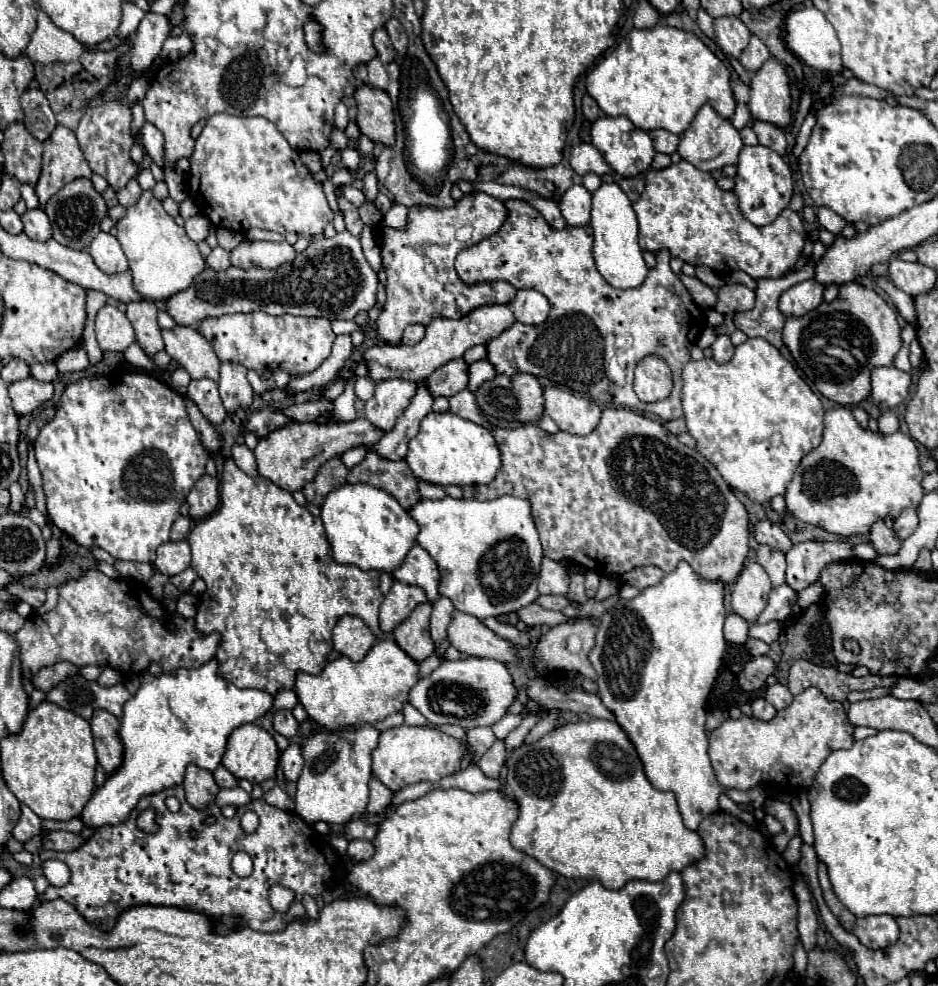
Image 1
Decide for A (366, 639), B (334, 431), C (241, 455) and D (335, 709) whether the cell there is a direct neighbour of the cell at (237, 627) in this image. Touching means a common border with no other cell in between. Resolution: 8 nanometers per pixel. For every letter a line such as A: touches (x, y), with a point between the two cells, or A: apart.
A: touches (356, 617)
B: touches (274, 483)
C: touches (242, 469)
D: touches (308, 673)

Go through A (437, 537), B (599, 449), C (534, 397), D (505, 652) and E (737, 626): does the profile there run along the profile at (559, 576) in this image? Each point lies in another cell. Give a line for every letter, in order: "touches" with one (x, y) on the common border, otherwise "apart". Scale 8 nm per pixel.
A: touches (538, 576)
B: touches (553, 559)
C: apart
D: apart
E: apart

